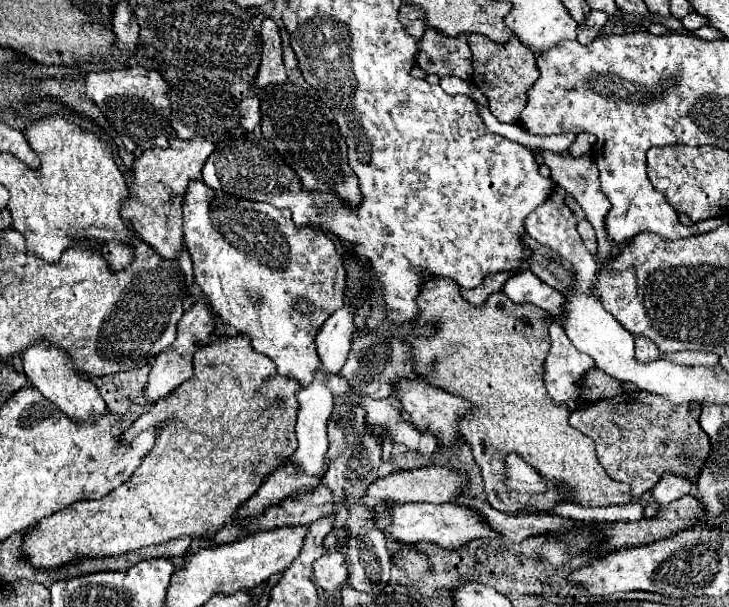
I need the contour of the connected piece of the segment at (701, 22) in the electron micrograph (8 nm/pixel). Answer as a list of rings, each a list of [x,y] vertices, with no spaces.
[[[691,12],[691,14],[687,14],[685,18],[681,18],[681,24],[687,28],[687,30],[697,30],[697,28],[701,28],[701,26],[705,26],[707,22],[705,22],[705,18],[703,16],[699,16],[697,12]]]

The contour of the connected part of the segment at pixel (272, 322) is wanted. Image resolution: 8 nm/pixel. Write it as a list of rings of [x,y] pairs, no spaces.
[[[193,180],[183,196],[183,240],[193,258],[195,282],[211,300],[215,314],[227,320],[237,332],[249,334],[253,348],[269,356],[283,376],[307,386],[321,366],[315,336],[327,316],[345,304],[343,258],[335,242],[321,230],[297,228],[289,210],[279,210],[265,202],[229,198],[221,190],[207,188],[201,180]]]

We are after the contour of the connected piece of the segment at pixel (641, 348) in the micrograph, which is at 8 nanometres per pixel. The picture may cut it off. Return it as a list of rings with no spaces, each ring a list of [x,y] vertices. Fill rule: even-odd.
[[[637,336],[635,338],[635,358],[641,362],[655,360],[655,358],[659,358],[659,348],[651,340],[647,340],[645,336]]]

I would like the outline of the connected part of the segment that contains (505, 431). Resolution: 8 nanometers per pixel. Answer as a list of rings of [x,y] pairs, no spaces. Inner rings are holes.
[[[427,280],[423,284],[423,290],[417,298],[419,304],[419,318],[411,326],[383,326],[385,314],[379,306],[379,292],[371,298],[373,310],[367,318],[367,328],[375,330],[375,334],[387,334],[387,336],[405,336],[427,322],[437,322],[439,332],[431,338],[419,338],[413,342],[415,352],[415,372],[421,372],[427,382],[433,386],[443,388],[445,392],[451,392],[453,396],[461,396],[467,402],[471,402],[475,408],[469,416],[465,416],[459,424],[459,432],[463,438],[471,444],[473,456],[477,464],[481,466],[481,476],[485,482],[485,492],[489,504],[503,512],[503,514],[545,514],[551,512],[553,506],[571,500],[579,506],[613,506],[613,504],[629,504],[633,500],[631,488],[627,482],[617,482],[607,476],[603,466],[599,464],[595,456],[595,444],[589,436],[577,432],[569,426],[569,408],[565,404],[555,404],[551,396],[545,390],[543,384],[543,364],[549,352],[549,326],[553,322],[553,316],[545,312],[543,308],[535,304],[517,304],[509,300],[503,292],[489,296],[489,300],[481,308],[473,308],[469,302],[465,302],[459,294],[459,286],[451,280]],[[517,454],[521,456],[529,466],[533,466],[545,480],[549,480],[553,486],[547,486],[543,494],[521,494],[511,492],[505,486],[505,456]],[[561,484],[567,484],[571,492],[563,492]]]

